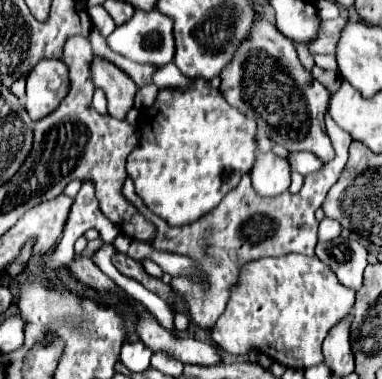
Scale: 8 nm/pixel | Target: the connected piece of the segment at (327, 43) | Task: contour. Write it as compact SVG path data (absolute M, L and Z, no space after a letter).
M343 17L333 19L333 21L321 21L321 27L317 31L317 39L311 39L307 43L311 55L319 55L319 53L333 55L335 53L335 43L337 43L339 33L341 33L345 23L347 23L347 19L343 19Z

